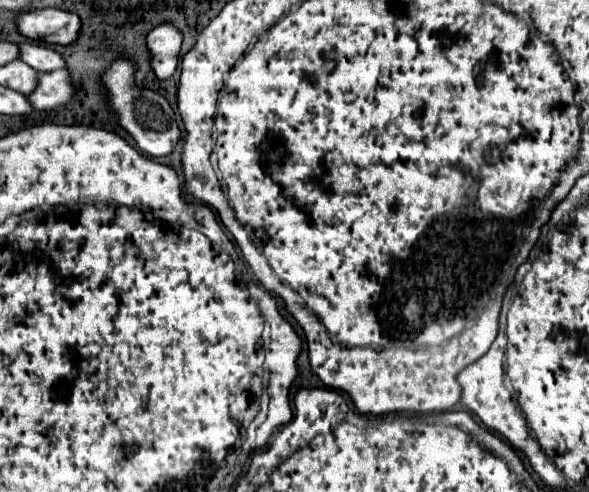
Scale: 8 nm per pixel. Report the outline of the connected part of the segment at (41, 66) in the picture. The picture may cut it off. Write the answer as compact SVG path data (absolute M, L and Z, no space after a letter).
M19 43L19 59L23 63L27 63L29 67L33 67L37 73L47 73L51 69L65 67L63 57L57 51L45 47L45 45Z

